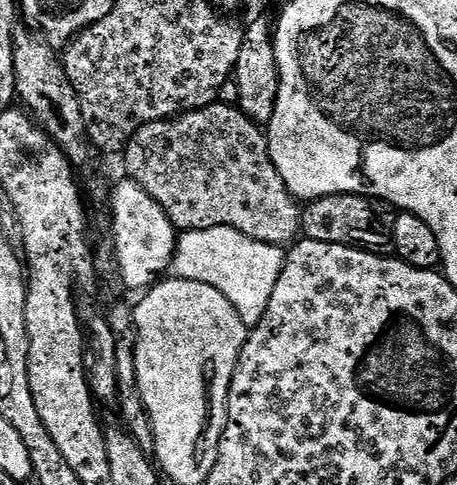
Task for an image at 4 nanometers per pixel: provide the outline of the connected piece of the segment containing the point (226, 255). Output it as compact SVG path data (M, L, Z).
M233 228L185 230L178 235L169 270L178 281L197 280L209 284L209 288L217 288L237 308L237 316L241 316L243 323L254 328L265 316L269 300L273 300L273 288L277 288L284 257L284 247L253 240Z

